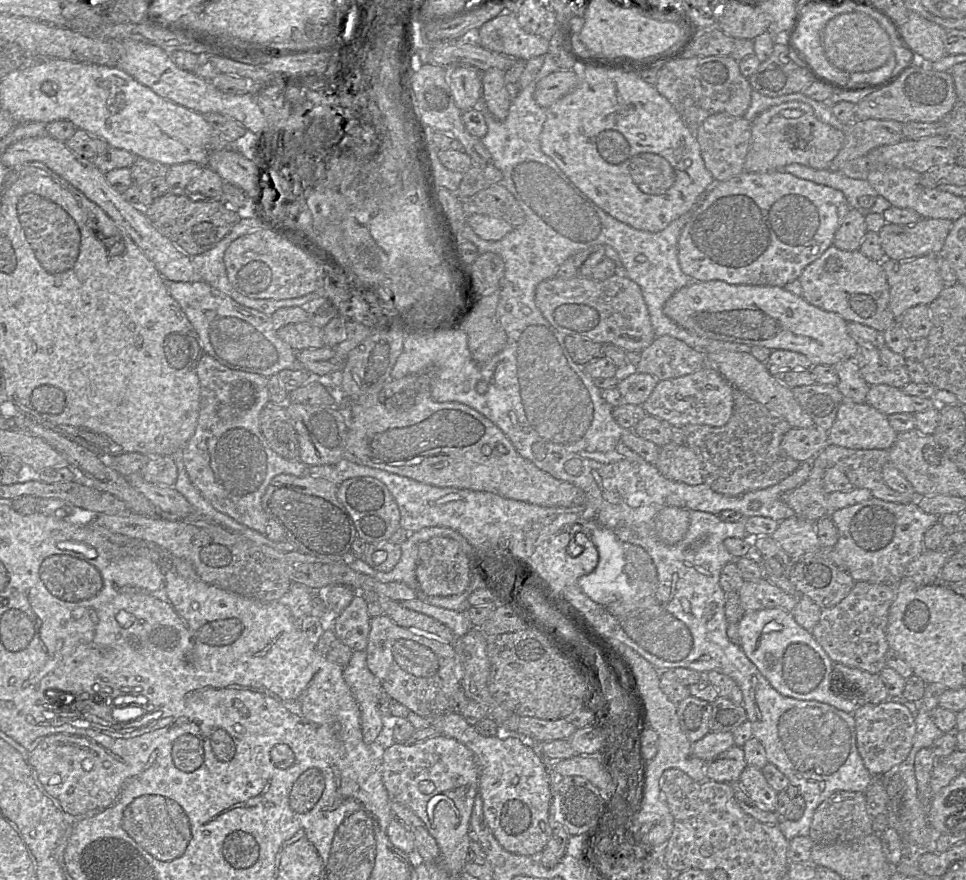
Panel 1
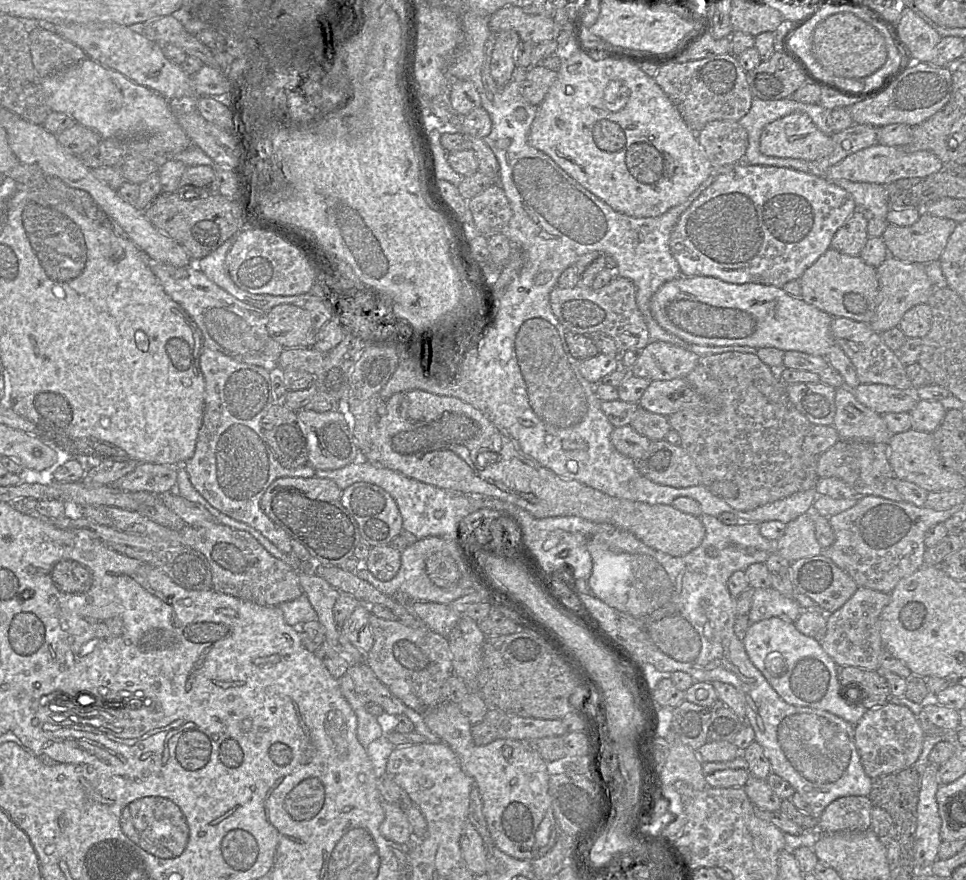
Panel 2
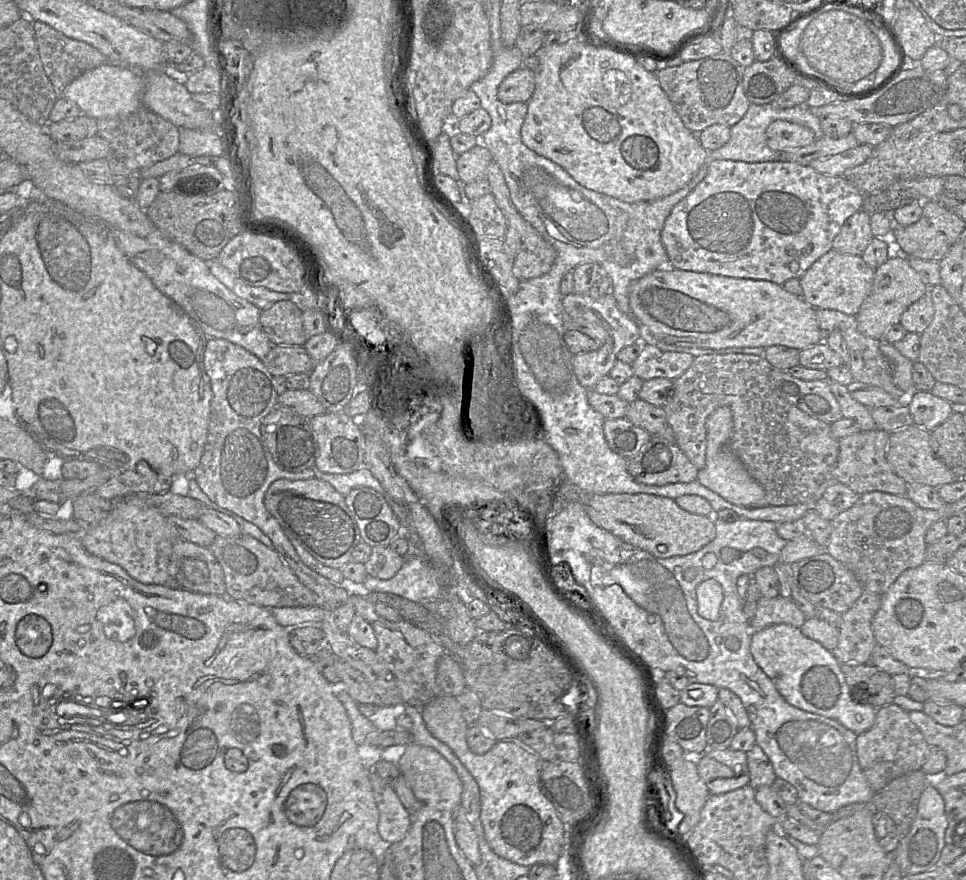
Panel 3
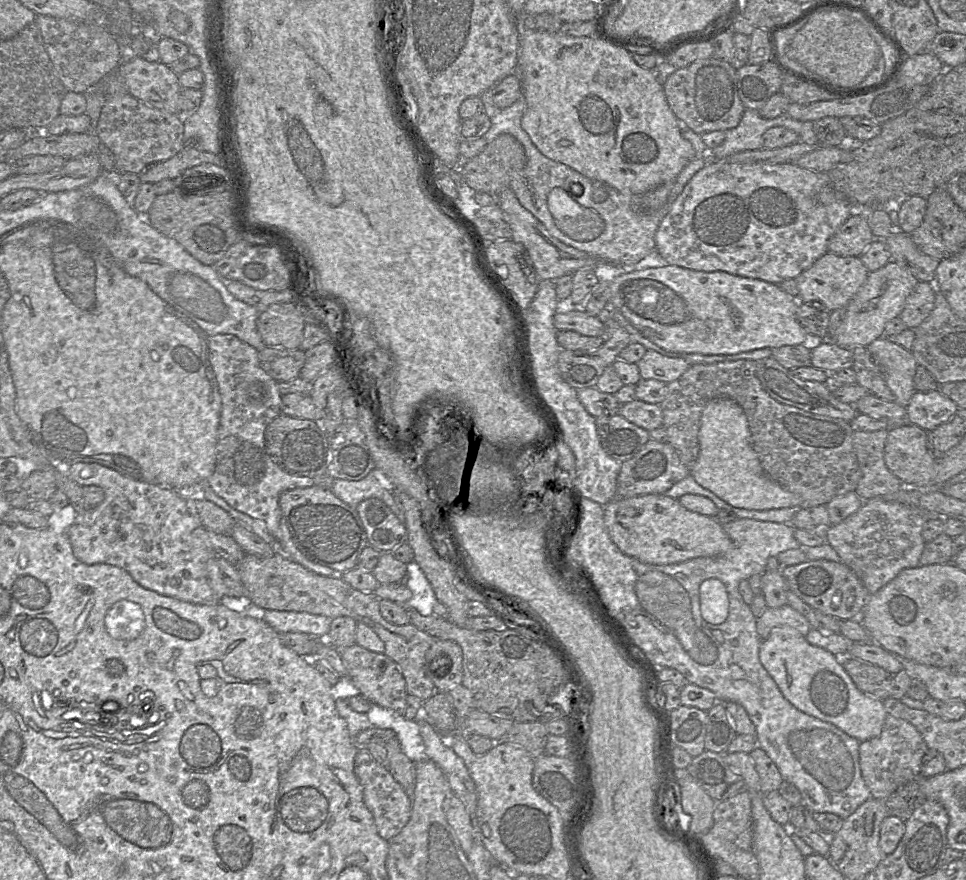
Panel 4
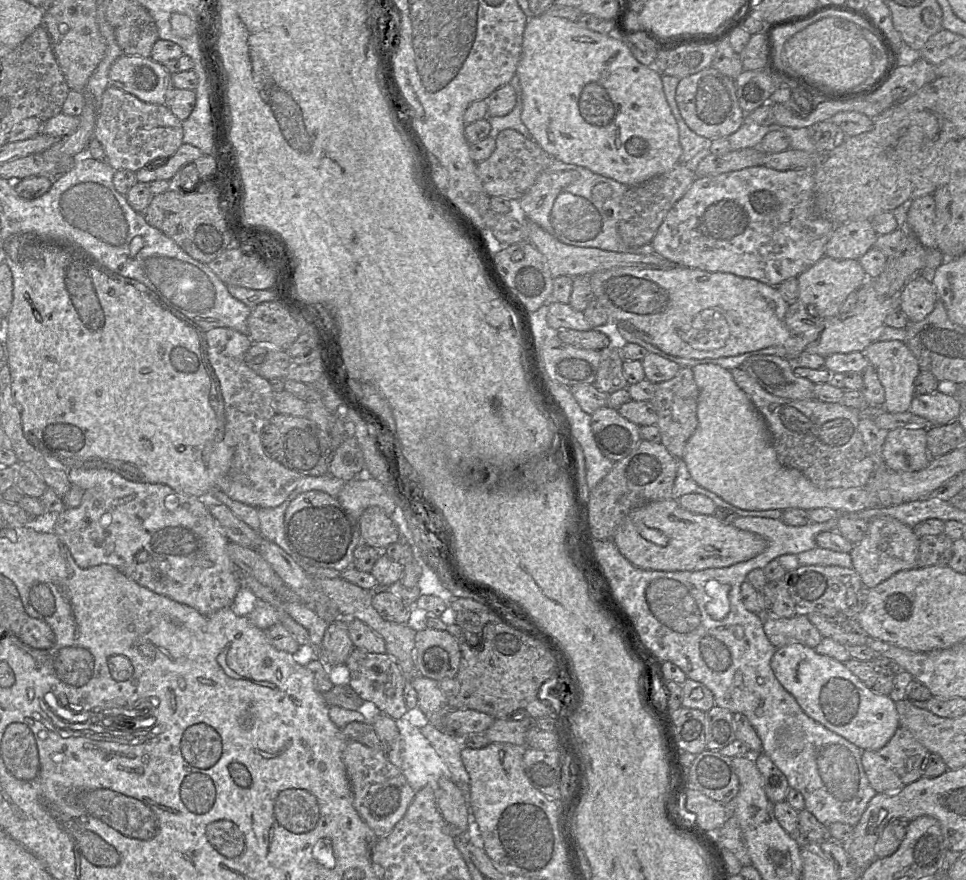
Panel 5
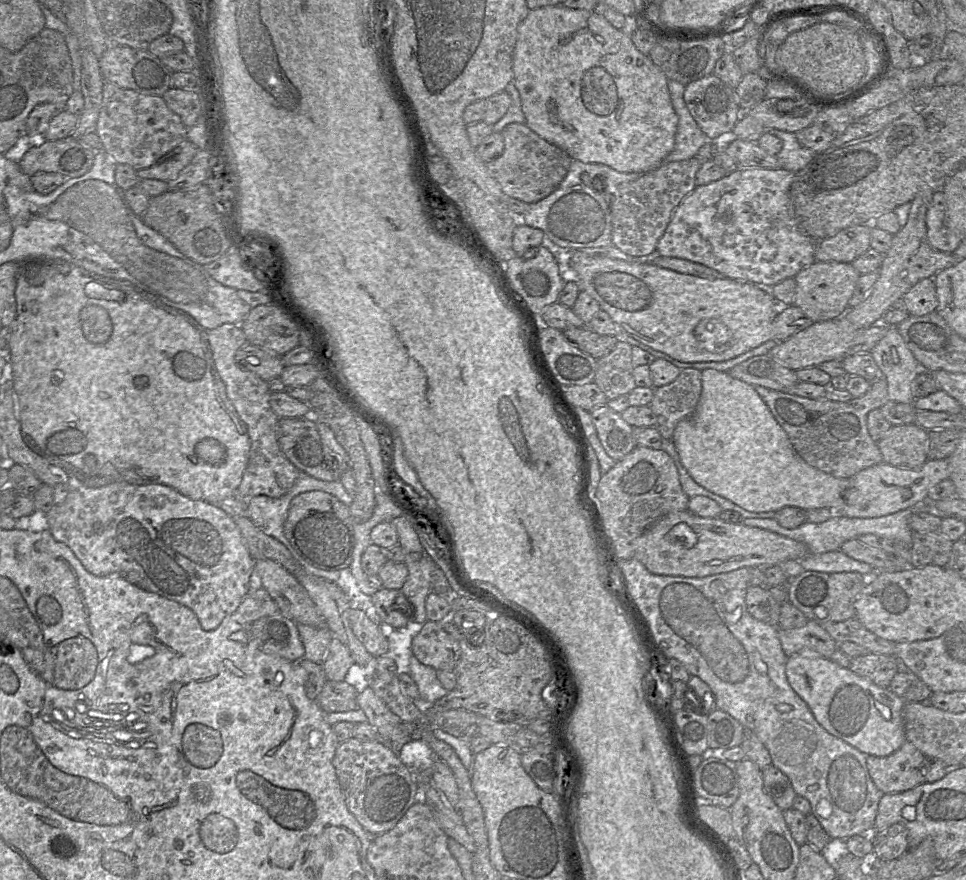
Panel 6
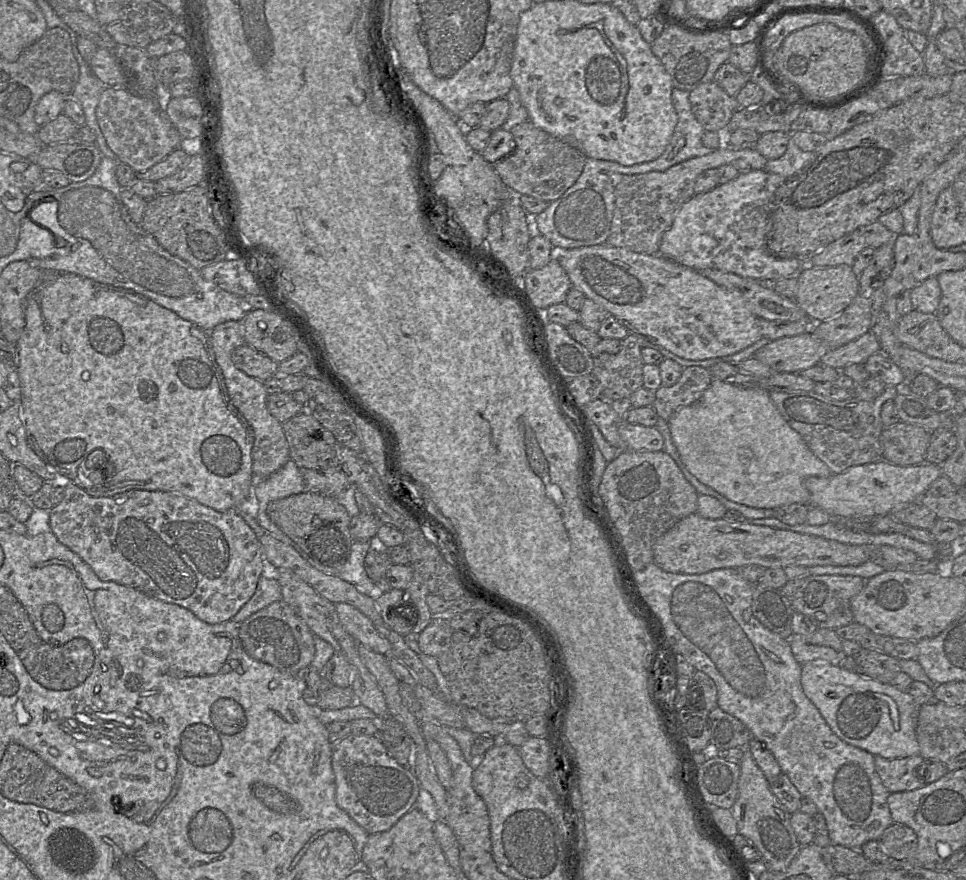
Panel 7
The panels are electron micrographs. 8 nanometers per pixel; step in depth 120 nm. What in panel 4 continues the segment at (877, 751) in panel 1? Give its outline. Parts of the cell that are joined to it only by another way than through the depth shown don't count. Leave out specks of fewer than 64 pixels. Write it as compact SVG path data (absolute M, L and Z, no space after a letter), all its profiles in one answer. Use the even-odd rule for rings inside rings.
M888 713L879 736L860 742L859 762L871 797L886 799L900 786L922 777L921 769L928 747L919 731L909 722Z

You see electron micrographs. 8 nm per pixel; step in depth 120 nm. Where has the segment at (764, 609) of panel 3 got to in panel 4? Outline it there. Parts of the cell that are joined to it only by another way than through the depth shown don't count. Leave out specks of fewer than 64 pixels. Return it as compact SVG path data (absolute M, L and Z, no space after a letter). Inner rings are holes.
M788 604L778 608L767 607L756 619L757 633L762 640L769 636L772 629L779 626L792 627L804 637L812 629L807 619Z

